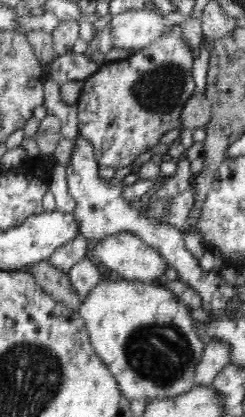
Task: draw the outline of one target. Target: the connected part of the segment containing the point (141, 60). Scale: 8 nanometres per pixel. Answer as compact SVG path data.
M171 26L165 34L147 45L145 49L136 50L124 60L104 63L82 84L82 93L77 101L79 135L85 137L92 145L98 165L104 167L128 167L142 153L150 151L167 131L178 128L180 113L188 99L194 93L192 67L193 47L182 38L180 26Z

